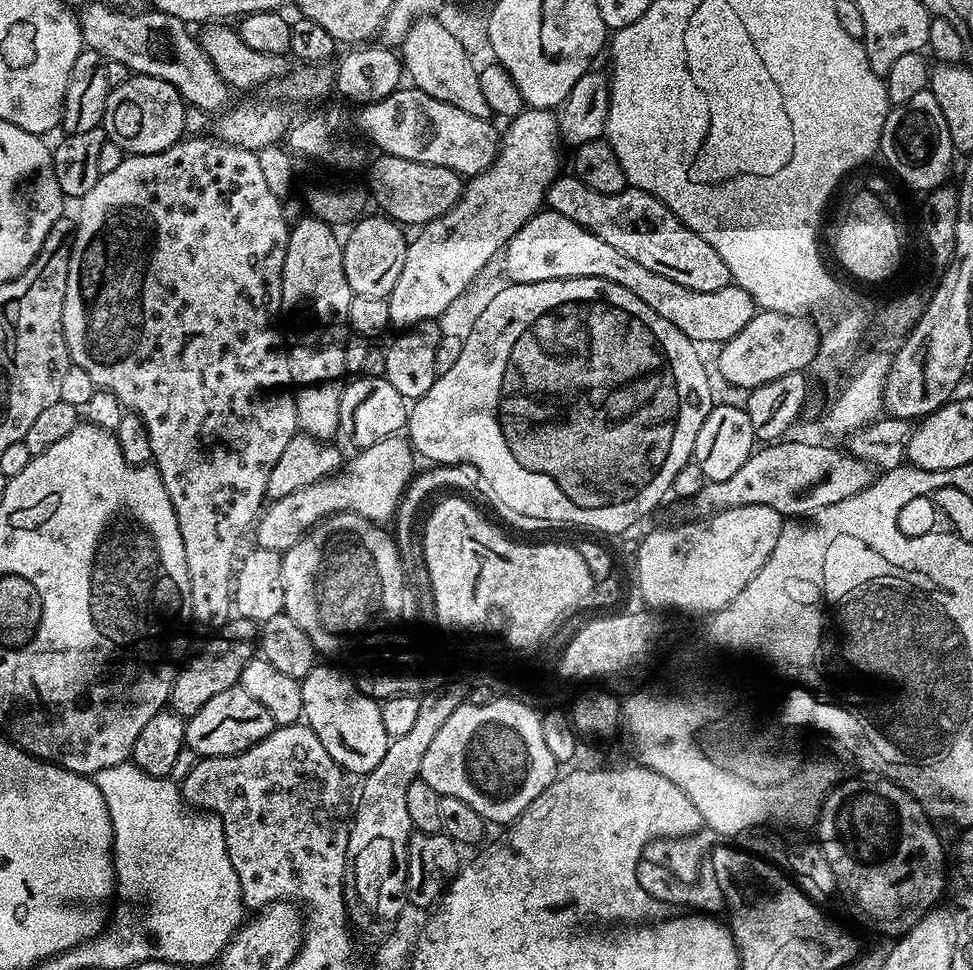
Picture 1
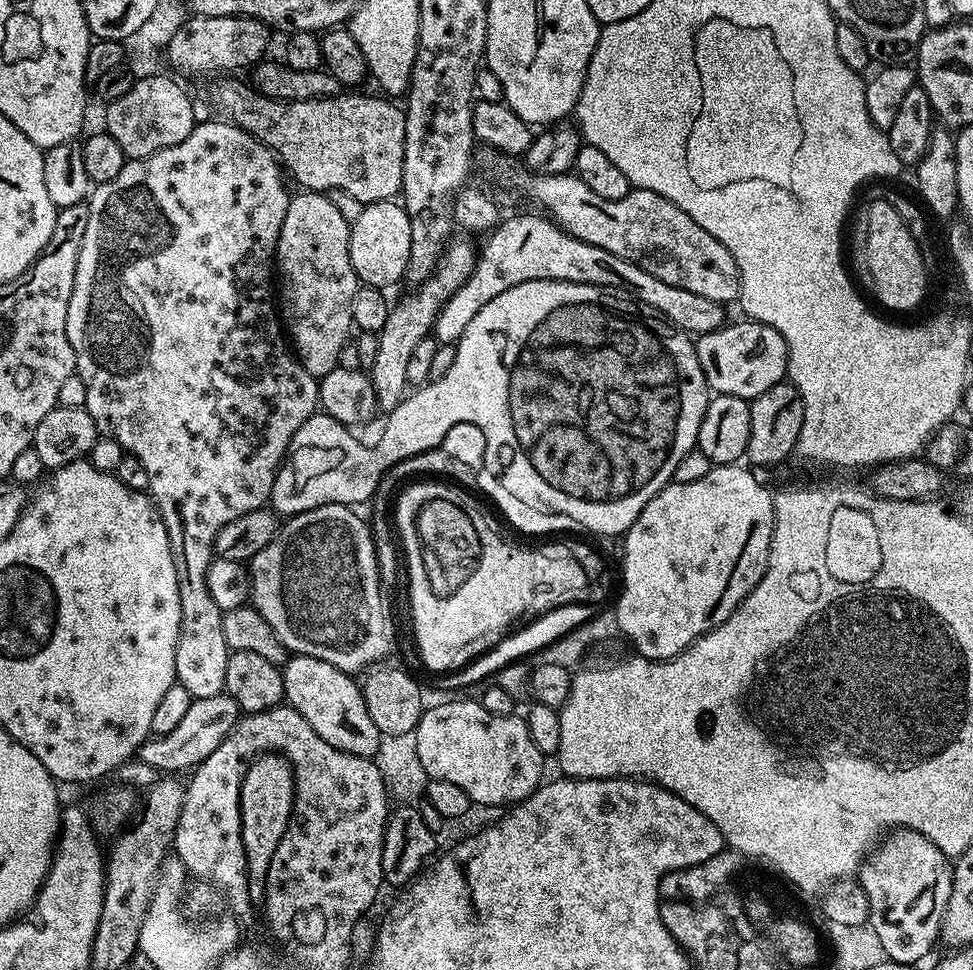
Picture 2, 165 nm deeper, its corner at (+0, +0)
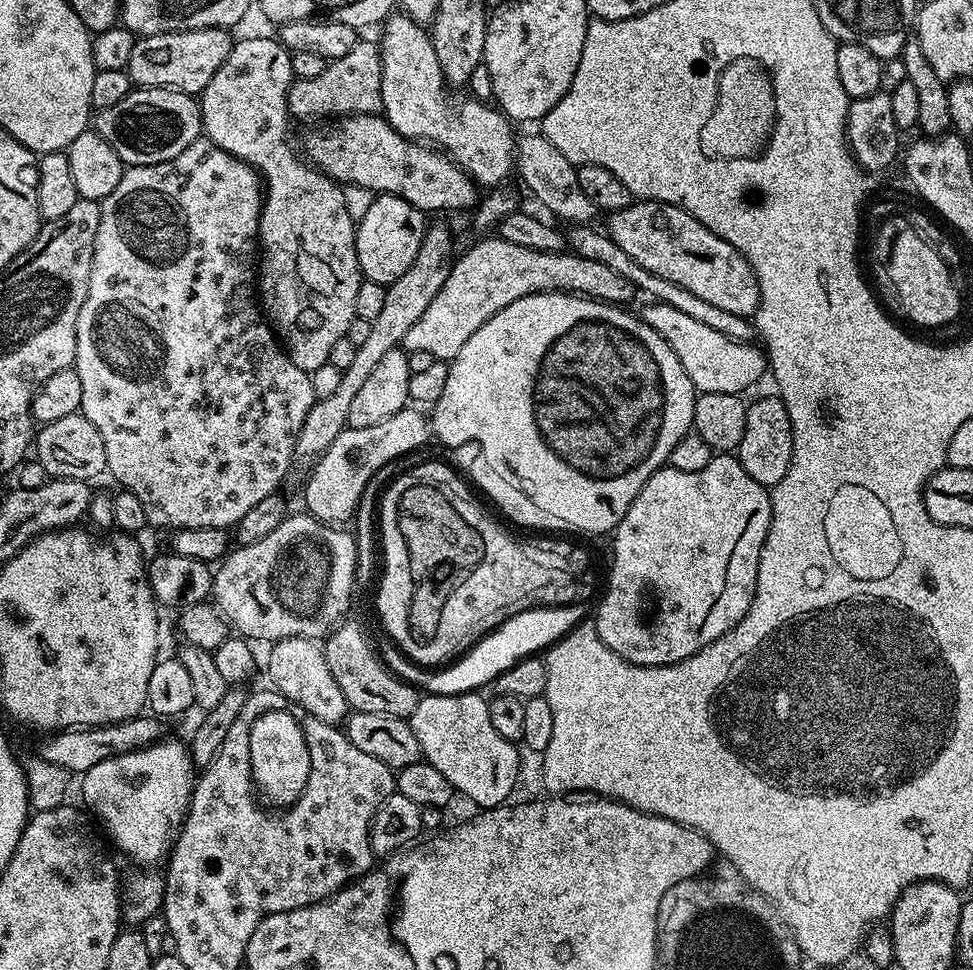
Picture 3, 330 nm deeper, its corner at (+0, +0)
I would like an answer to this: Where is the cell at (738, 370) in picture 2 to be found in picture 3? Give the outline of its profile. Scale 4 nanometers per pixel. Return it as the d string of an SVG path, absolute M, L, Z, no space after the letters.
M648 302L642 311L642 319L678 354L678 362L682 362L682 370L690 378L697 393L710 394L744 394L763 376L766 376L766 356L755 348L755 343L746 340L735 340L718 330L706 326L706 322L698 322L682 314L682 310L674 310L674 306L659 302Z

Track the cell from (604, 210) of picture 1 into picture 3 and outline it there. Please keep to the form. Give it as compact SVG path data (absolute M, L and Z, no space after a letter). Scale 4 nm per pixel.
M637 199L630 206L626 206L617 212L607 213L606 231L638 266L646 266L646 270L651 270L653 274L658 274L658 278L666 278L666 282L674 282L677 286L683 286L690 290L697 298L702 298L722 310L730 310L730 314L751 317L760 306L760 287L756 281L756 271L750 266L750 262L730 242L718 238L698 218L694 218L684 208L679 208L673 204L667 204L661 200Z

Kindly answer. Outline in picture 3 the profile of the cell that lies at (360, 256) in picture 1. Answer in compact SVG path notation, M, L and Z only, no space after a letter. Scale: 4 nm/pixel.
M377 195L374 206L366 218L358 221L356 226L356 253L360 263L360 275L365 280L373 280L382 285L393 284L406 270L410 262L418 255L418 246L426 231L425 213L397 196Z

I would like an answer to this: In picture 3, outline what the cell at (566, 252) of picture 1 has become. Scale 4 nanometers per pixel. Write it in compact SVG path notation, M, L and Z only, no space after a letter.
M480 238L480 241L478 241L473 248L468 248L461 254L461 256L459 253L459 255L455 257L454 263L448 269L446 282L442 282L442 290L438 290L438 294L434 294L434 302L430 302L430 306L426 306L426 310L423 311L418 322L415 322L414 326L407 331L402 343L405 352L410 353L417 352L418 350L426 350L426 354L430 354L433 360L451 362L451 360L458 354L458 350L462 350L462 346L466 346L466 342L470 338L470 334L474 334L474 330L478 330L487 320L494 318L494 314L498 314L498 310L510 306L510 302L518 302L518 298L529 296L535 292L571 292L573 294L587 296L593 300L602 300L606 304L614 304L617 306L628 306L628 303L630 303L635 296L638 296L637 288L635 288L635 286L626 278L622 278L622 274L617 274L616 271L610 270L610 266L602 266L602 262L590 262L590 258L577 256L576 253L571 250L562 252L543 252L542 250L530 250L530 246L514 246L514 242L506 242L499 238L493 238L493 240L484 239L488 238Z

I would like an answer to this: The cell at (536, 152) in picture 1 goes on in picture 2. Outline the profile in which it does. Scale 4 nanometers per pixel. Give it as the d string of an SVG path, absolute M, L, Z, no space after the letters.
M453 239L444 250L443 258L432 272L432 276L423 284L413 287L412 293L405 300L395 301L392 312L386 318L386 326L378 333L378 354L374 358L374 366L370 369L370 379L376 391L376 406L381 413L392 411L398 402L404 399L409 387L406 378L406 366L410 363L410 354L418 346L418 342L429 339L430 333L436 327L436 319L442 306L470 278L478 257L477 249L472 249L468 240Z

